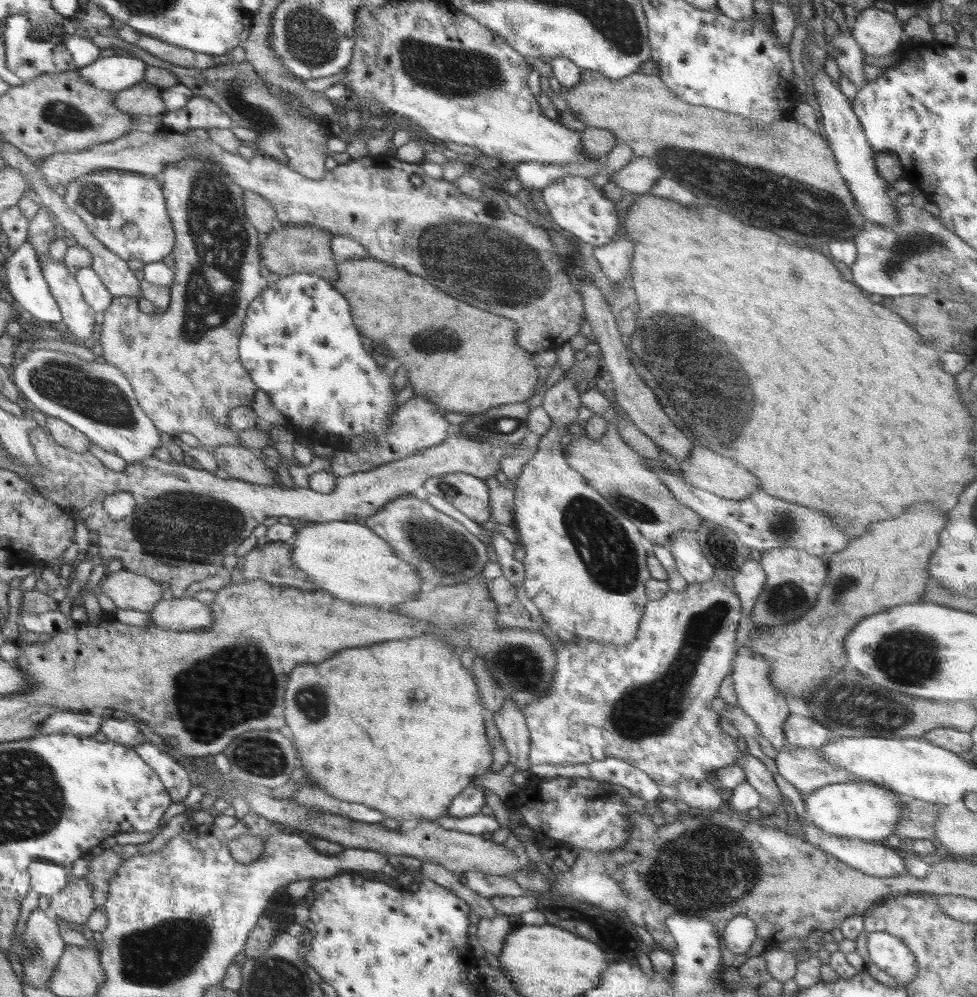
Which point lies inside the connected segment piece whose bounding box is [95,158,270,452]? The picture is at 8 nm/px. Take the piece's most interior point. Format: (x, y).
(183, 363)

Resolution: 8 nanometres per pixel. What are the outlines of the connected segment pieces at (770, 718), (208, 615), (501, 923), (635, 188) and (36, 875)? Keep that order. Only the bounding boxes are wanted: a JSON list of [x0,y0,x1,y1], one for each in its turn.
[[730,645,790,751],[148,595,214,631],[477,914,512,957],[610,157,666,193],[29,860,66,896]]

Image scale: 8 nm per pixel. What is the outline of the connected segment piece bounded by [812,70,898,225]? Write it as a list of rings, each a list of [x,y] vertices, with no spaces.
[[[816,70],[812,78],[814,92],[818,97],[818,105],[822,110],[822,128],[830,143],[830,149],[836,159],[836,169],[844,177],[854,202],[858,205],[858,211],[862,213],[864,220],[878,223],[878,225],[894,225],[896,218],[897,202],[890,197],[885,186],[886,181],[882,179],[874,162],[875,152],[868,142],[860,122],[853,112],[850,99],[839,90],[839,86],[831,80],[825,70]]]

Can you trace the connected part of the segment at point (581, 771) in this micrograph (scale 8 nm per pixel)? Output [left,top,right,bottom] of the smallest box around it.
[552,756,662,801]

